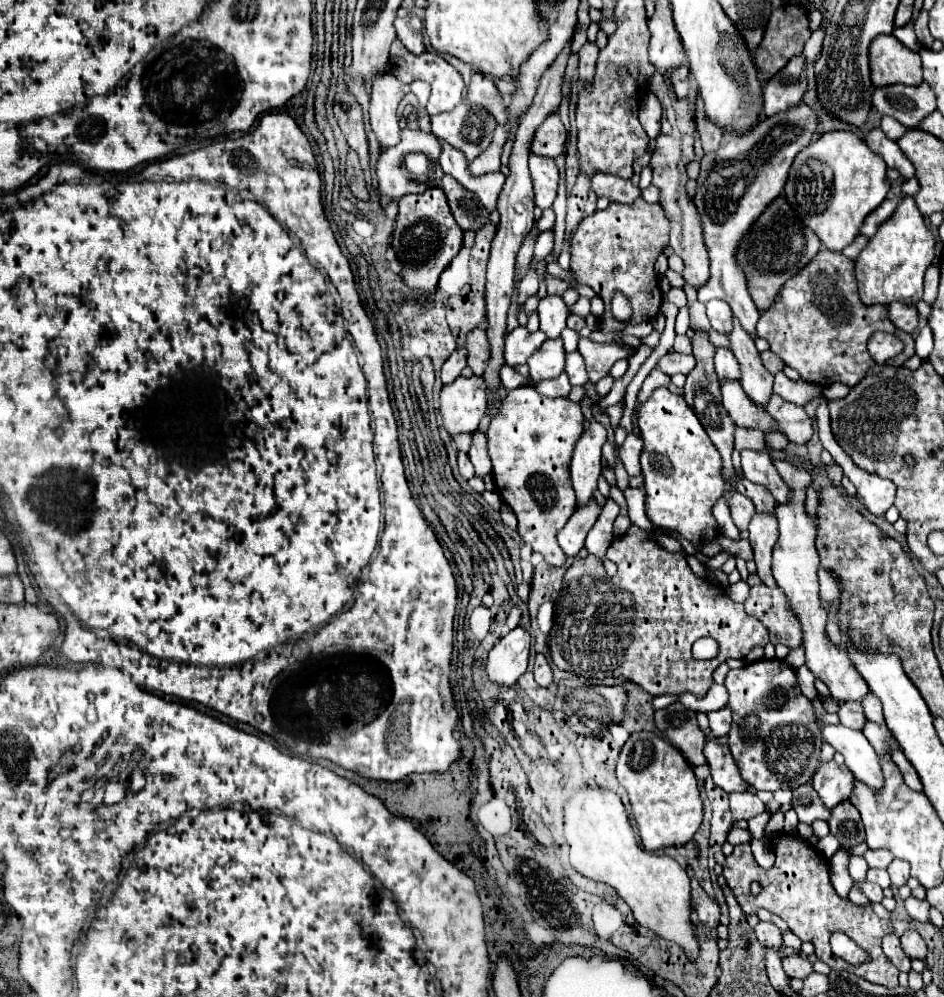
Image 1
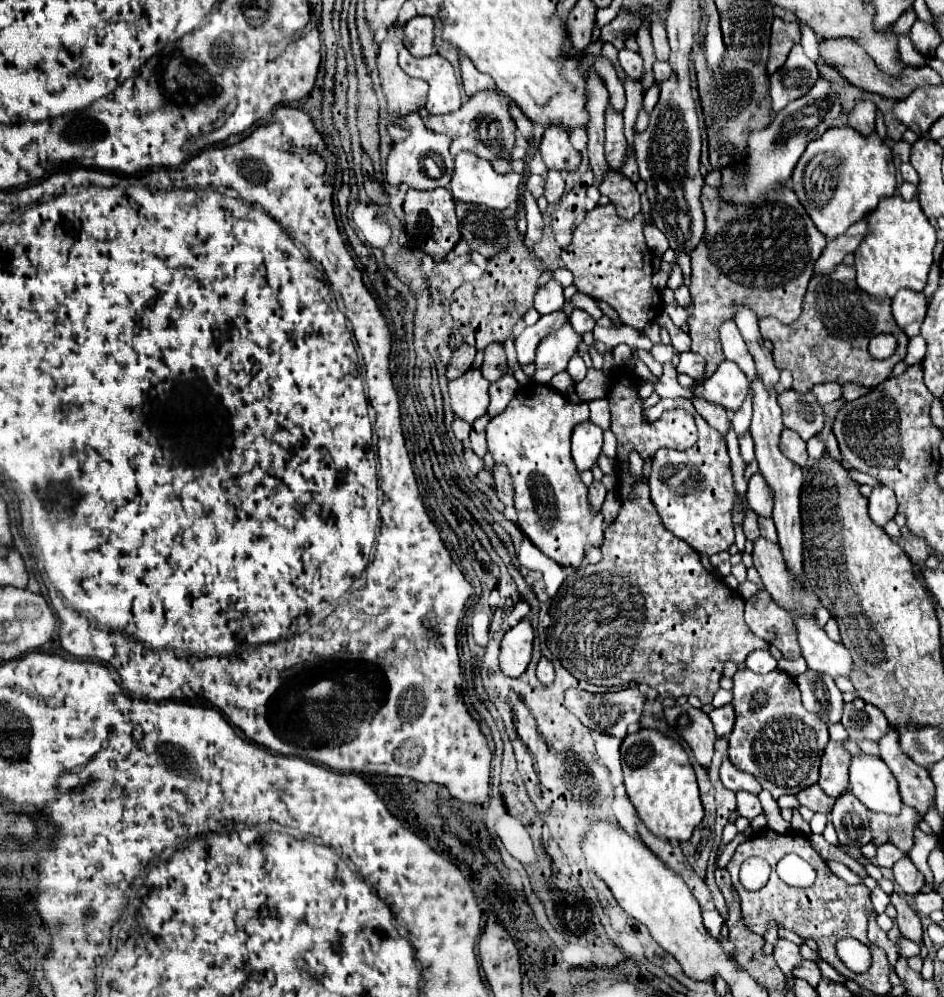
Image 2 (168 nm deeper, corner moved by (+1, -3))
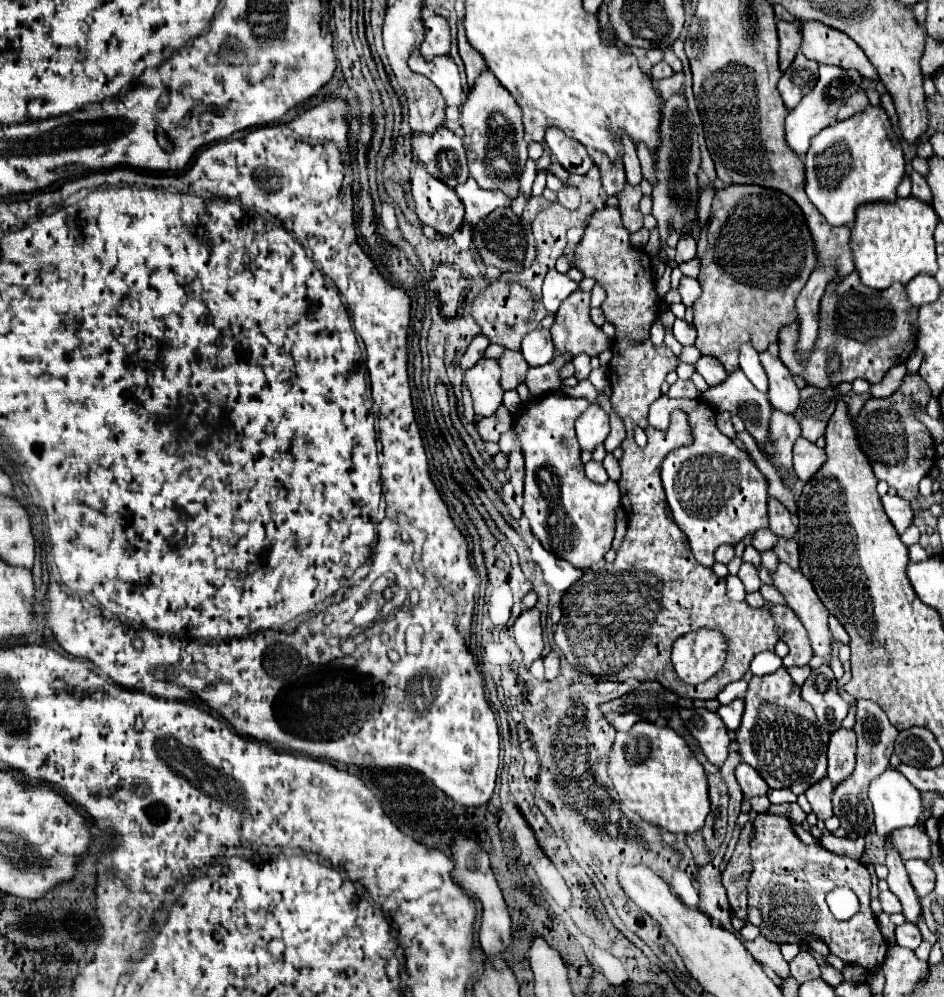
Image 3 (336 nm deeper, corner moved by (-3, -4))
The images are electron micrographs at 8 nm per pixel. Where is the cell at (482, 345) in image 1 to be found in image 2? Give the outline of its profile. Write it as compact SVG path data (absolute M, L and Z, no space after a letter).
M491 343L485 349L485 359L483 359L483 365L481 365L481 373L483 373L485 379L495 383L495 381L499 381L505 375L505 371L507 371L505 349L499 343Z

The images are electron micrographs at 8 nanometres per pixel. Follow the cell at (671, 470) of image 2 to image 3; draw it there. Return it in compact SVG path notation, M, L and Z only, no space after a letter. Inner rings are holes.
M661 396L649 408L650 425L660 430L666 429L669 412L673 410L685 410L687 413L695 444L665 456L661 462L661 482L673 519L687 534L695 558L701 564L711 566L715 562L713 554L721 544L733 546L743 536L759 528L767 528L767 480L751 462L749 454L719 432L715 426L715 410L707 408L707 404L699 398L671 400ZM682 504L691 504L691 512Z

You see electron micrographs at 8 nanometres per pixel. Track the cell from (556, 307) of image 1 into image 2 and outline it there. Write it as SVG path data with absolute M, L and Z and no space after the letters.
M551 279L547 285L543 285L543 287L537 289L535 309L541 315L553 313L553 311L561 311L563 305L565 305L565 297L563 297L563 287L561 287L559 281Z

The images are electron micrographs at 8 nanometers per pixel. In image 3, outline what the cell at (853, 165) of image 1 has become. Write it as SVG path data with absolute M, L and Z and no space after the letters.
M869 106L865 112L851 116L849 120L835 122L821 130L811 140L811 148L805 154L805 192L813 206L823 214L831 226L853 226L855 210L867 202L895 202L897 186L905 176L903 170L903 150L899 138L891 130L891 122L883 108Z

